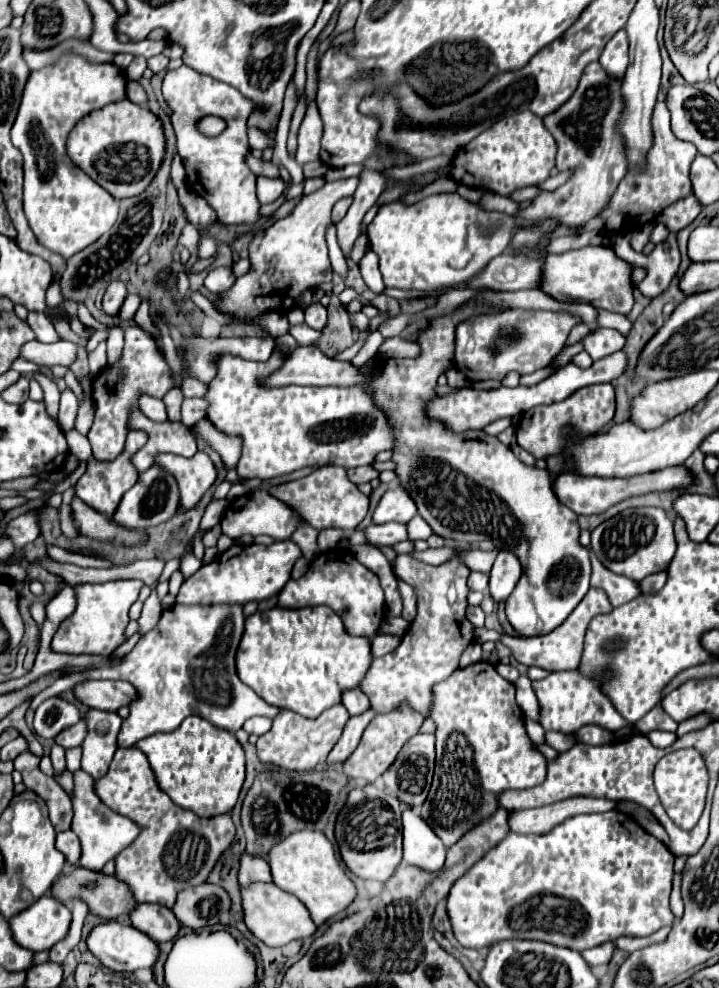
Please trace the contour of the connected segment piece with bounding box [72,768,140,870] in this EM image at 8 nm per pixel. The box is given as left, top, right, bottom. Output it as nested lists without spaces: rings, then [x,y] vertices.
[[[82,768],[76,770],[74,774],[74,794],[72,794],[72,806],[74,806],[74,820],[72,820],[72,830],[78,834],[82,842],[82,858],[80,864],[92,870],[102,870],[104,864],[112,858],[116,858],[116,852],[128,848],[140,834],[140,826],[132,822],[130,818],[110,810],[100,802],[94,790],[94,778],[84,774]]]

